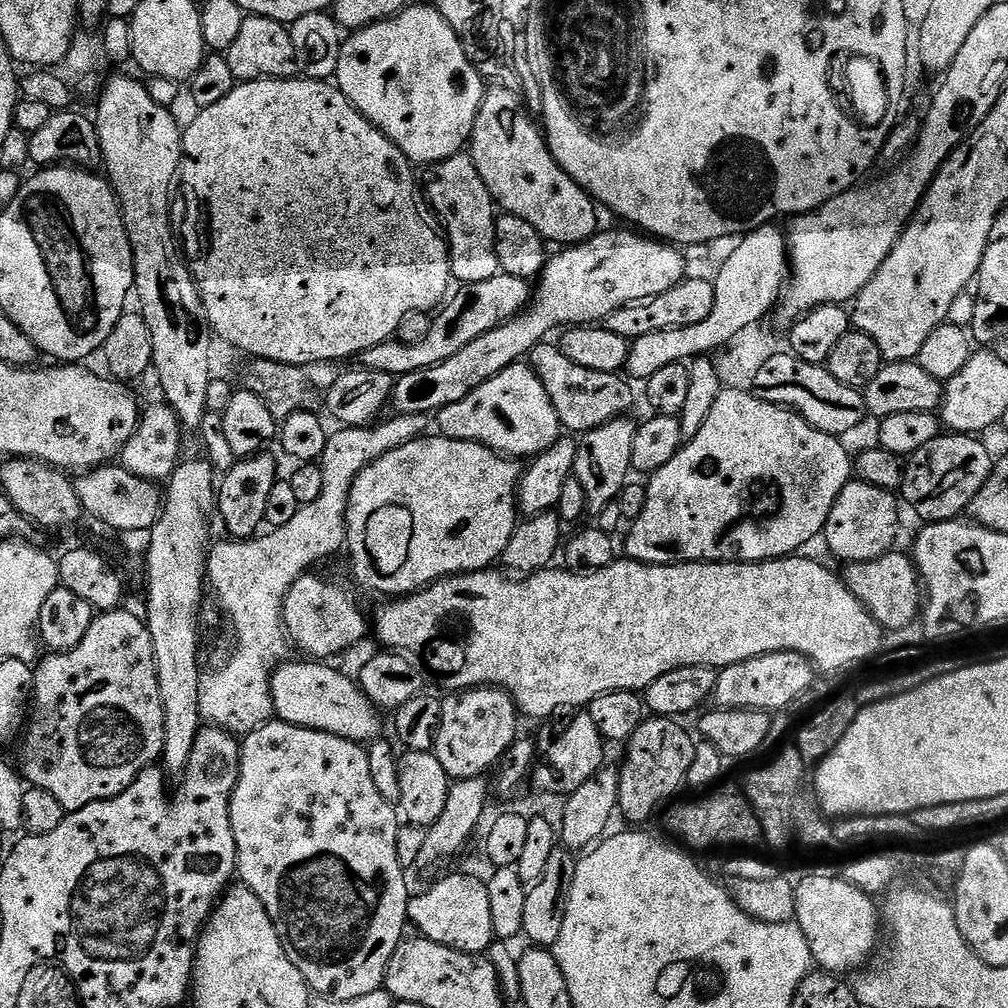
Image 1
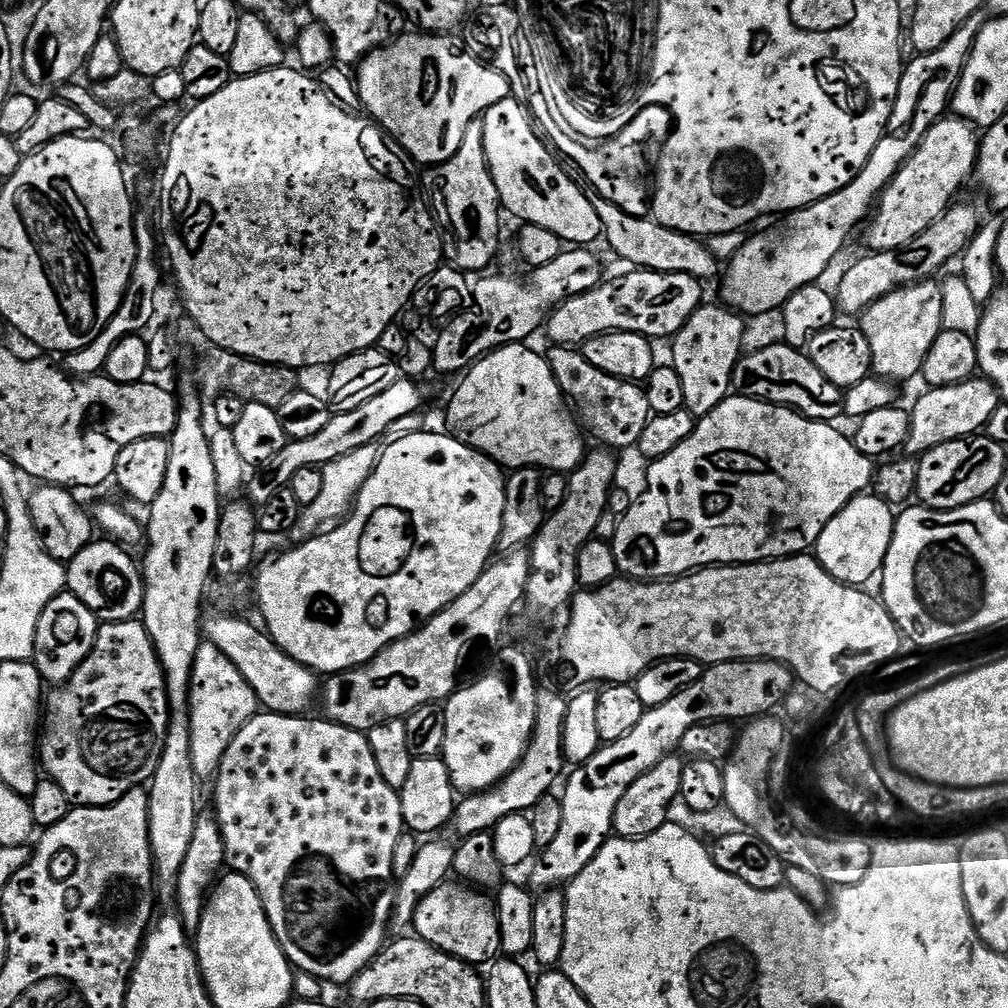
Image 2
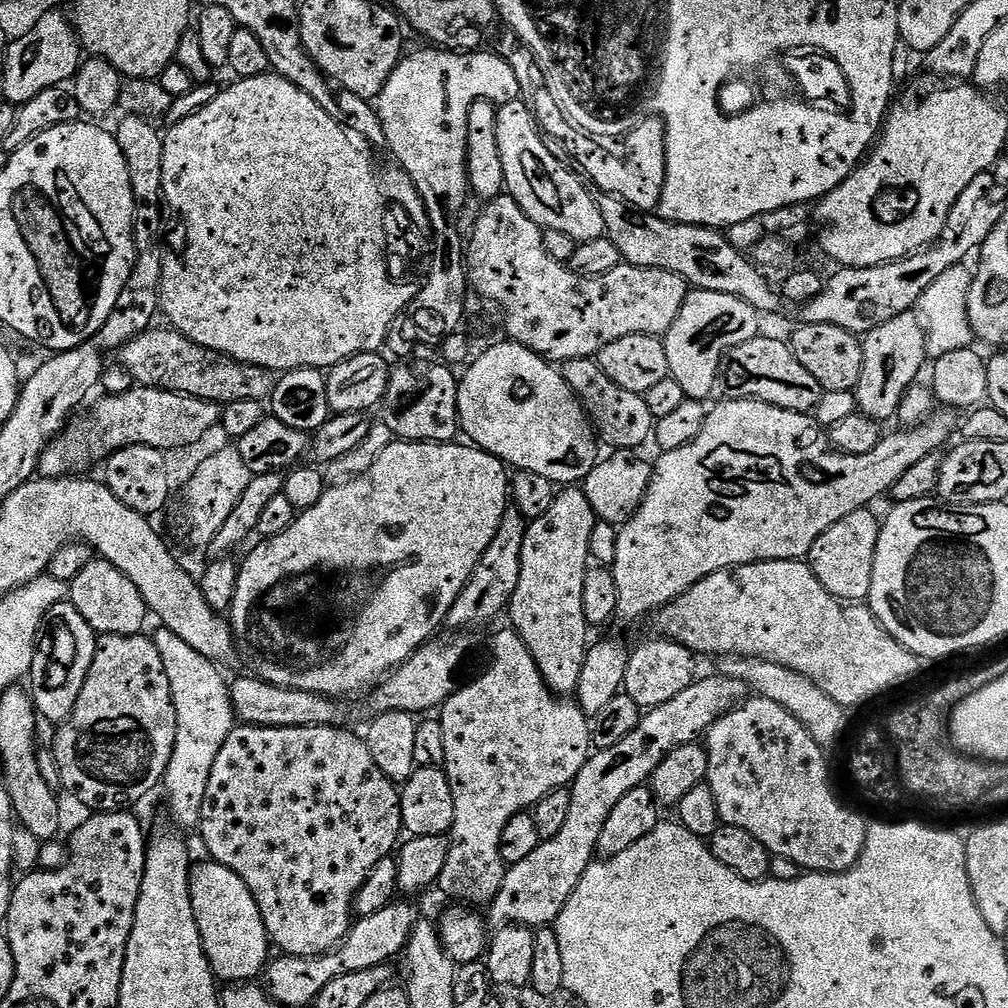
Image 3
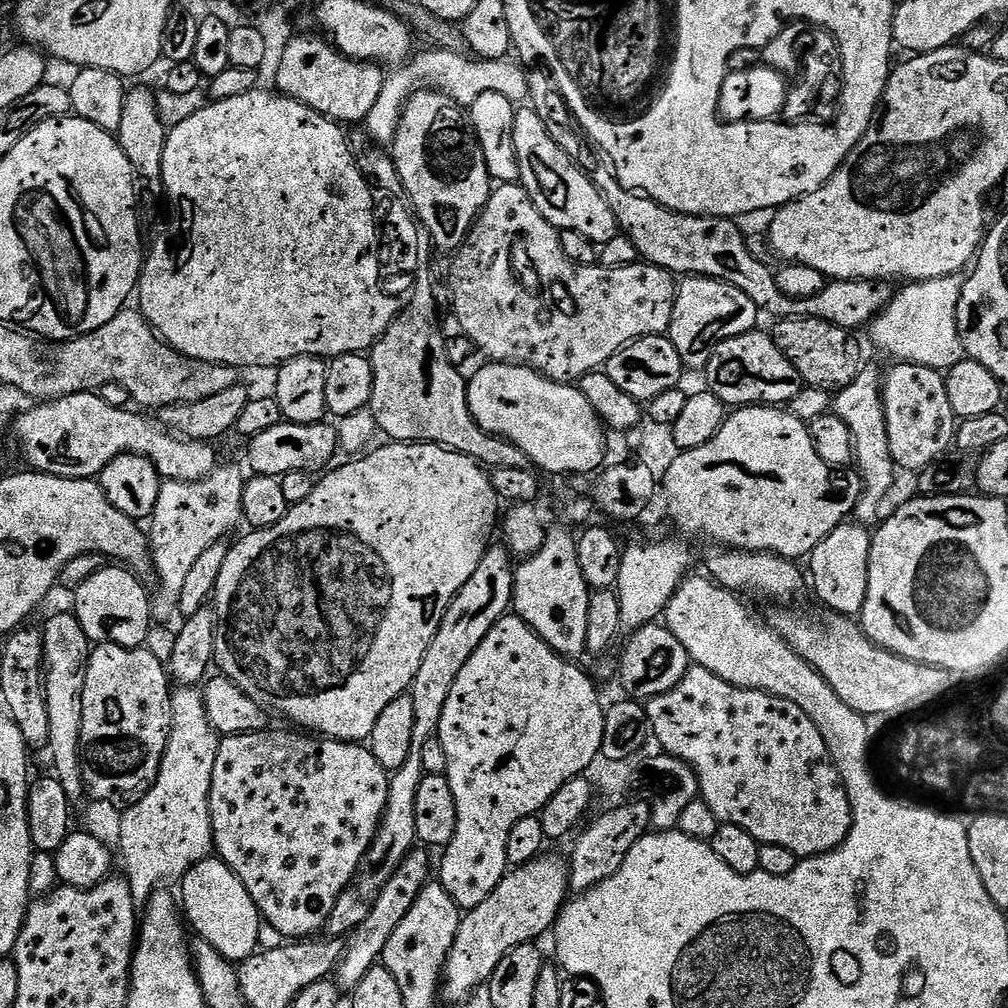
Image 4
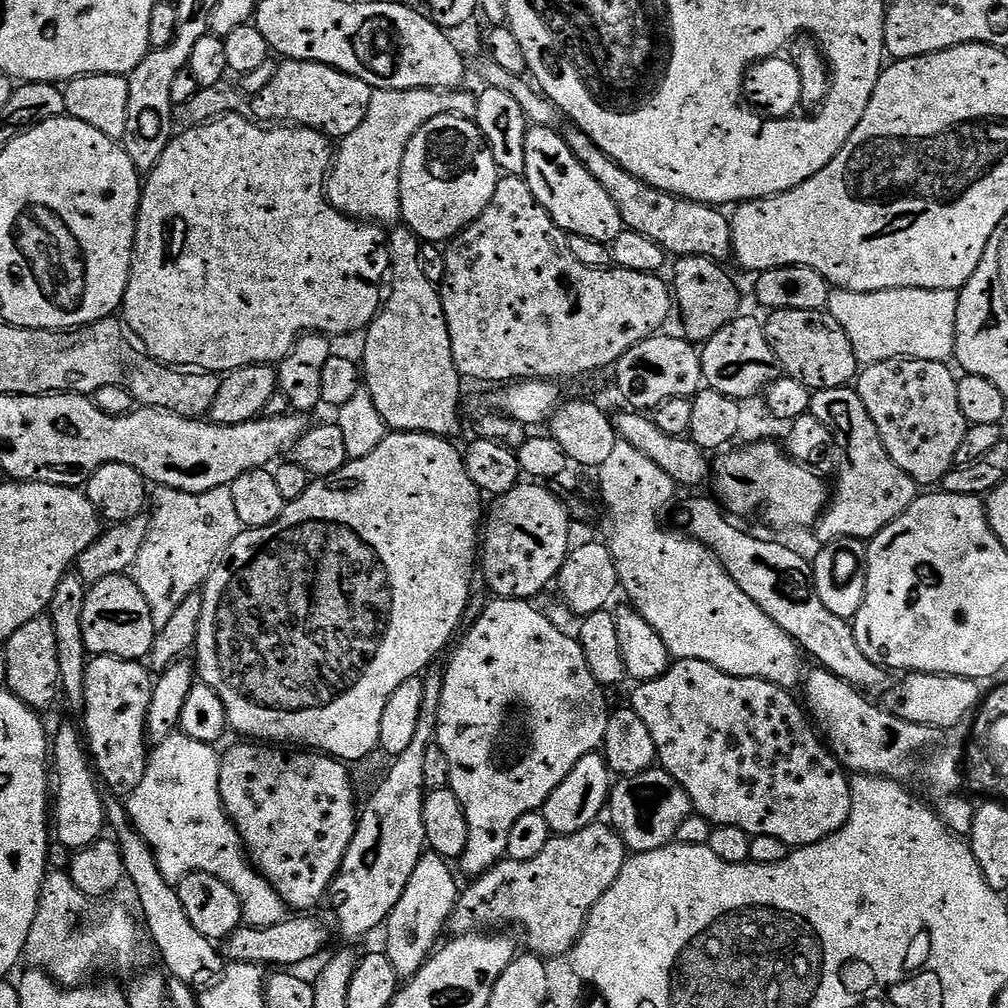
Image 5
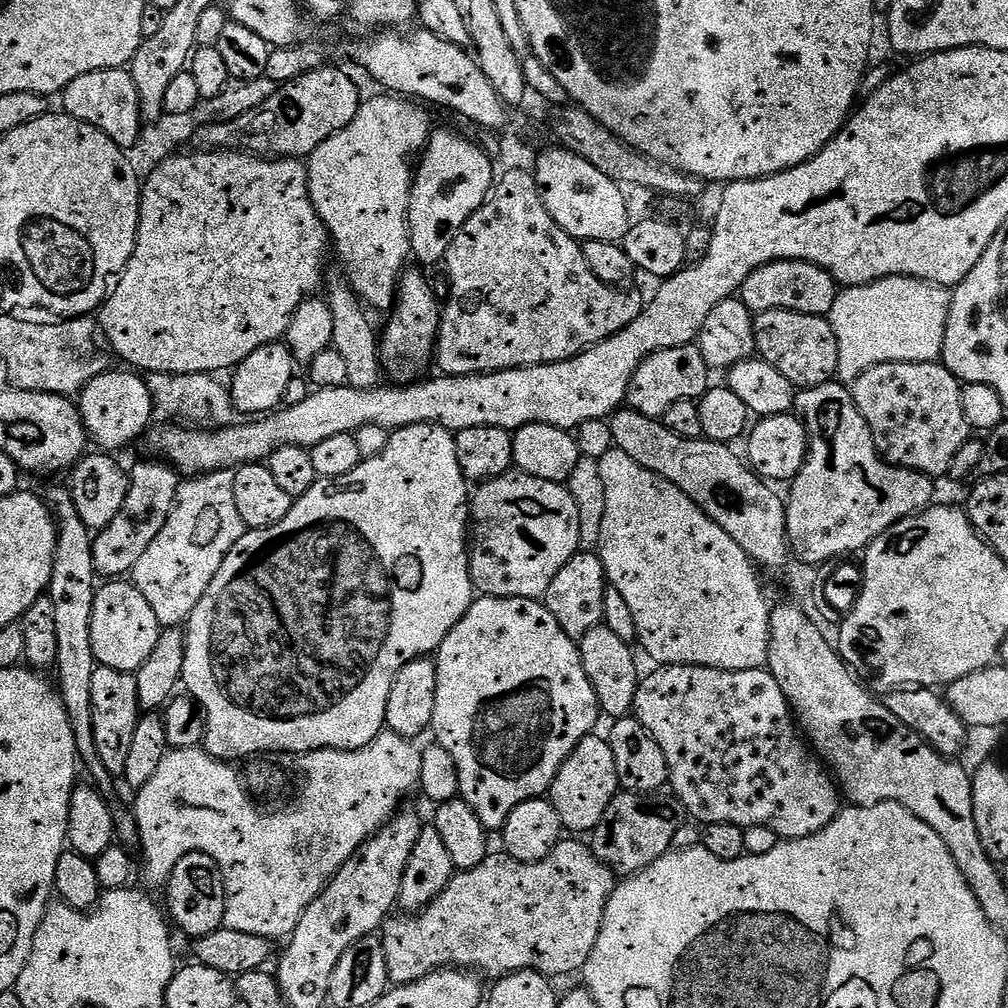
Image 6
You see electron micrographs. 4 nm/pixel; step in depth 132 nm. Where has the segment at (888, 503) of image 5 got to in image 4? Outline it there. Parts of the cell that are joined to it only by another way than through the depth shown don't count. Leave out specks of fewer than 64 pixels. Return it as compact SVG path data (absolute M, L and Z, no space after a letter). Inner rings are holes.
M861 367L856 380L835 393L834 411L838 418L842 418L842 422L846 422L846 426L850 426L854 464L862 485L854 516L857 521L869 522L868 520L879 514L880 503L883 502L884 495L891 490L898 475L897 466L890 454L890 438L886 434L881 369Z

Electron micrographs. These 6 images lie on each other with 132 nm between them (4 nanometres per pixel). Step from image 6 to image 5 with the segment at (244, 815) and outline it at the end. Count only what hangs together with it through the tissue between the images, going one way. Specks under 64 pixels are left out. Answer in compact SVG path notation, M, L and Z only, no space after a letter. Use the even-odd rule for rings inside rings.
M177 730L160 745L151 749L146 766L146 774L142 782L126 798L128 817L132 826L150 846L154 858L158 862L158 870L162 870L162 878L171 884L179 885L191 872L205 872L230 886L234 894L238 894L240 915L243 923L250 928L274 926L286 919L286 906L282 898L272 889L270 882L262 875L252 861L248 859L244 844L236 833L236 827L229 820L224 803L220 797L220 758L221 753L206 742L198 742L198 738L190 738Z

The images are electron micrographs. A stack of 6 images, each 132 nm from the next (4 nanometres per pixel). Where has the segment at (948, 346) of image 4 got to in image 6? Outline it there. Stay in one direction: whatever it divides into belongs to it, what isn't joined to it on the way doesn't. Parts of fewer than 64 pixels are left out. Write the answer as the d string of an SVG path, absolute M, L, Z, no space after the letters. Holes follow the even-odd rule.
M891 276L876 280L873 284L860 284L857 288L845 287L837 291L836 301L830 313L830 319L834 326L834 334L838 338L838 370L836 376L841 381L851 382L856 380L863 372L870 370L879 364L909 364L910 362L936 362L941 359L944 350L944 335L946 334L946 322L950 314L950 302L952 292L945 285L931 284L925 280L915 280L913 276Z

